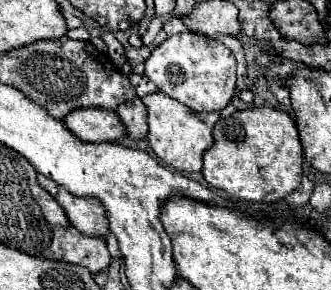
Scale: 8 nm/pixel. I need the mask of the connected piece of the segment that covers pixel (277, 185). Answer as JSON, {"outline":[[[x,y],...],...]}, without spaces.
{"outline":[[[254,106],[220,118],[214,126],[214,146],[204,154],[202,176],[212,188],[220,188],[246,202],[278,202],[300,188],[302,144],[296,122],[282,110]]]}

